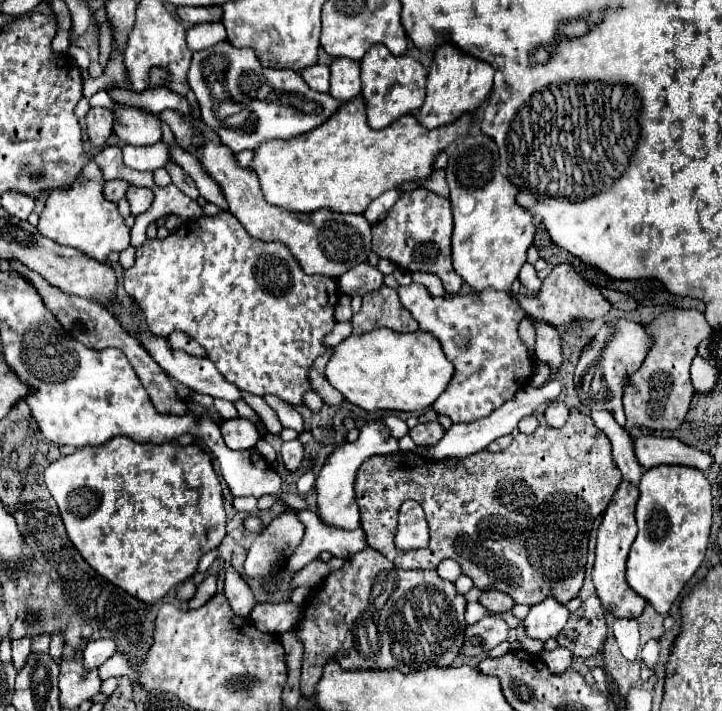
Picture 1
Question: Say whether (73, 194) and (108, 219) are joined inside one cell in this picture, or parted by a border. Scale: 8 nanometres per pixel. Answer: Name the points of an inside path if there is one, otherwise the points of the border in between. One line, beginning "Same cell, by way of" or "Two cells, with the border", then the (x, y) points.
Same cell, by way of (91, 206)

